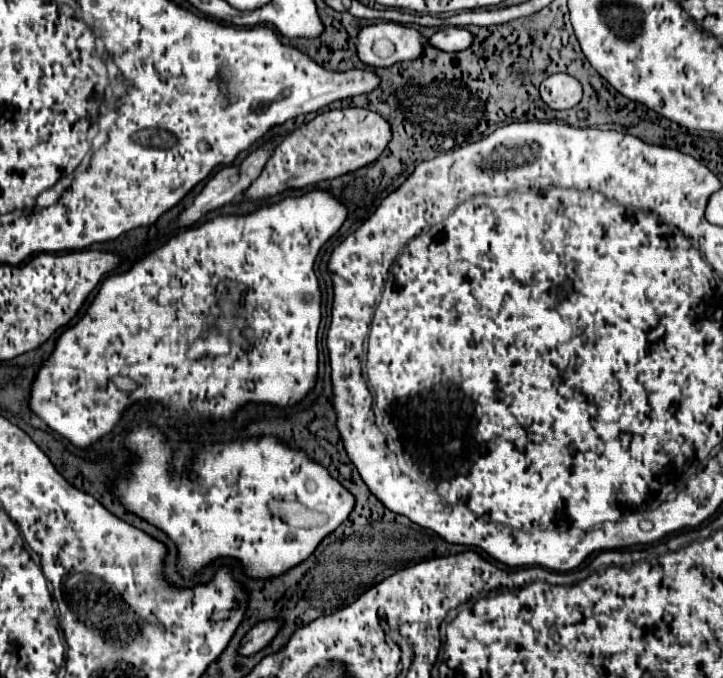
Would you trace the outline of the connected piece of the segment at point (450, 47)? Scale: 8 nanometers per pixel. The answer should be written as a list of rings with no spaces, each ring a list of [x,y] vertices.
[[[442,27],[428,39],[428,45],[440,51],[464,51],[472,45],[472,35],[460,27]]]

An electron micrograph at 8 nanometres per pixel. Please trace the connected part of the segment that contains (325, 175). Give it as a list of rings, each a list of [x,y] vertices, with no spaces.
[[[348,107],[320,113],[310,123],[298,127],[276,145],[260,177],[250,183],[250,187],[242,193],[242,199],[268,199],[288,189],[304,189],[308,185],[316,185],[320,181],[328,181],[366,167],[380,157],[390,139],[390,123],[386,123],[386,119],[382,119],[374,111]]]

